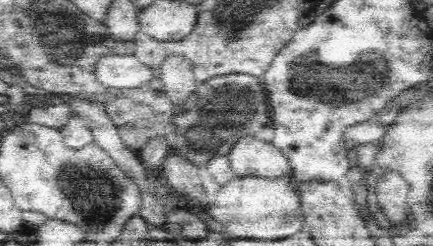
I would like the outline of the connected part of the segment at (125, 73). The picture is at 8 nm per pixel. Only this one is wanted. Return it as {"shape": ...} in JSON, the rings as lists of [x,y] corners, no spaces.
{"shape":[[[134,55],[104,56],[97,62],[96,80],[103,86],[117,89],[147,87],[157,75],[153,69],[140,62]]]}

